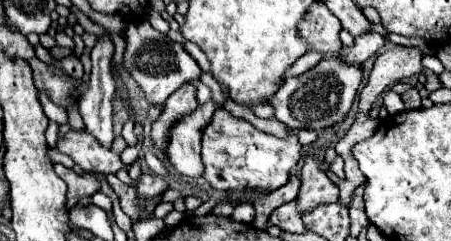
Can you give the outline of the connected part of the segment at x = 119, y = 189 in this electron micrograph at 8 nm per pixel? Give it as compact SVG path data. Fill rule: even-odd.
M106 176L108 184L112 186L112 190L116 192L116 196L120 198L120 206L122 210L132 218L132 222L136 223L140 221L140 216L143 213L150 214L160 202L160 196L152 198L150 200L142 200L138 198L138 194L133 187L126 186L123 182L120 182L116 176Z

